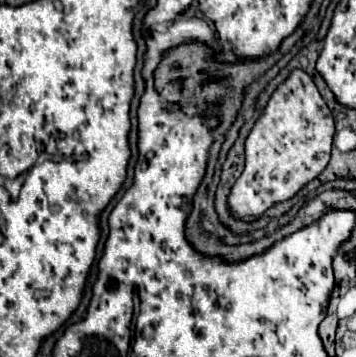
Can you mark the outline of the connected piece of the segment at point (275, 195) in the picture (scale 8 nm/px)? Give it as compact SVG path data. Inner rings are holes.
M293 70L285 78L285 82L275 88L275 92L267 100L267 106L263 108L259 120L255 122L255 126L251 128L251 132L245 140L245 168L227 196L229 212L239 220L253 222L253 220L261 218L263 212L269 210L271 206L293 198L303 186L307 186L313 178L317 178L323 172L323 168L327 166L327 162L331 158L333 134L335 134L333 116L331 116L327 104L323 102L321 94L317 92L311 76L305 74L303 70Z

